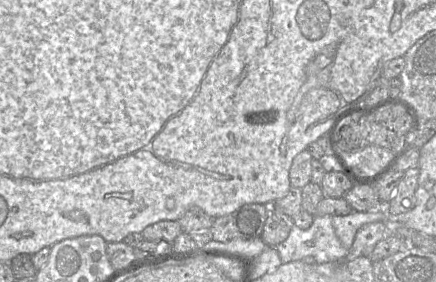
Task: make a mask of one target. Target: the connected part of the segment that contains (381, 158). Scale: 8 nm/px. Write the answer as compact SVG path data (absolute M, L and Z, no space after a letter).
M369 145L358 152L340 154L349 170L361 179L376 175L394 155L389 149L377 145Z

